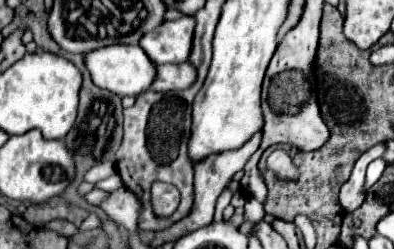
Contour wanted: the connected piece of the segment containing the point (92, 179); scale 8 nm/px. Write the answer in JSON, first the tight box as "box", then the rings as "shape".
{"box":[84,161,115,184],"shape":[[[111,161],[99,162],[96,164],[96,166],[92,167],[85,174],[84,181],[96,184],[97,182],[113,175],[114,170],[115,170],[114,162]]]}

